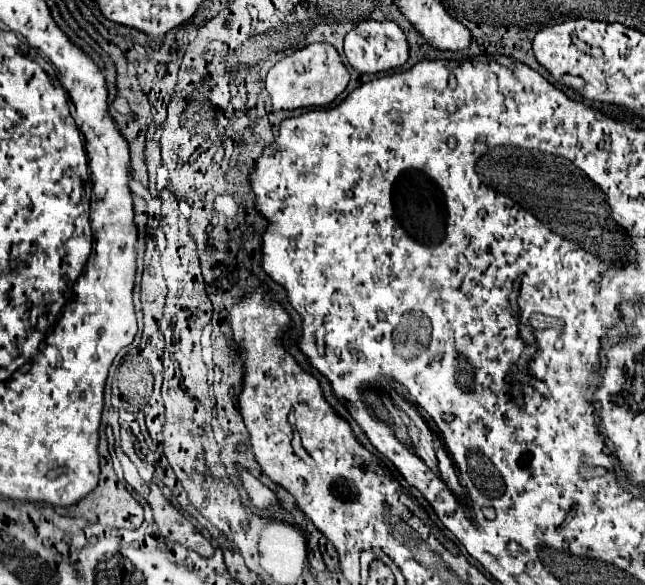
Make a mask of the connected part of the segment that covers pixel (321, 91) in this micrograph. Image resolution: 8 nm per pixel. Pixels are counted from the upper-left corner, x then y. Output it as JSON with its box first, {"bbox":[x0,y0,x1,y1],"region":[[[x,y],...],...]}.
{"bbox":[265,43,349,111],"region":[[[311,43],[277,61],[269,69],[265,83],[267,83],[273,109],[277,111],[291,111],[303,107],[327,107],[345,91],[349,83],[349,71],[331,43]]]}

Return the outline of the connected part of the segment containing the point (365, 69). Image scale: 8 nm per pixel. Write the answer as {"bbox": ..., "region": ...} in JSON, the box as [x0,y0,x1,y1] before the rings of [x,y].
{"bbox":[345,21,409,73],"region":[[[361,21],[345,35],[345,55],[351,67],[361,73],[383,73],[407,63],[409,43],[395,21]]]}

